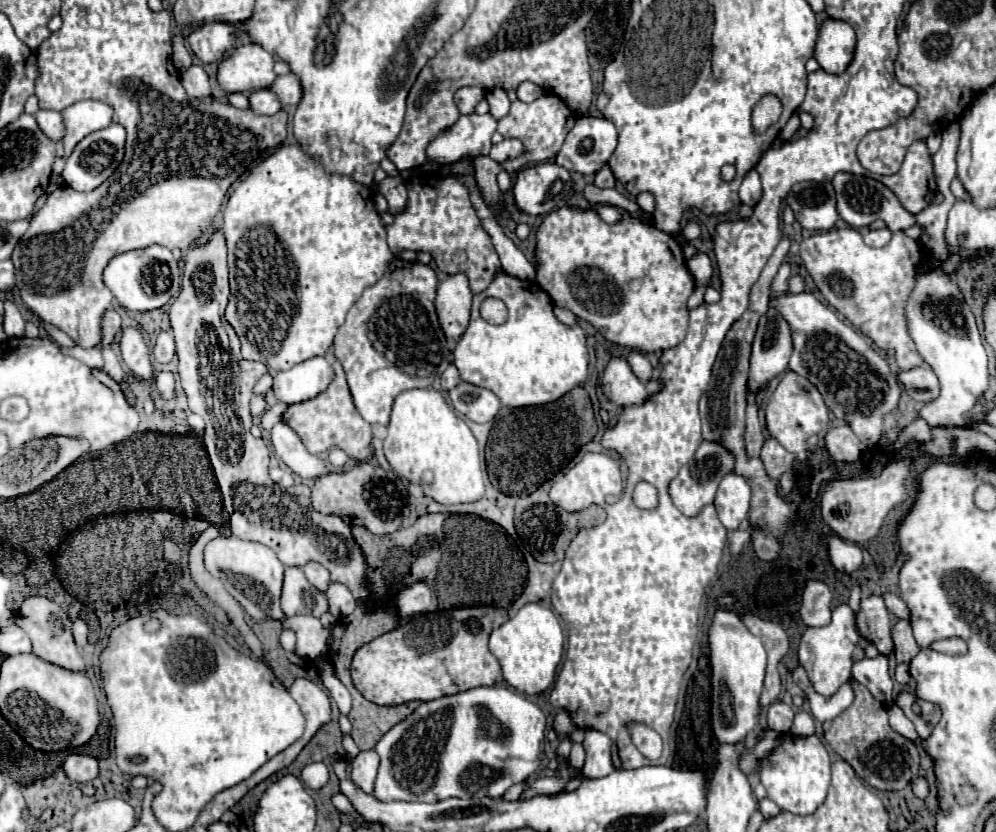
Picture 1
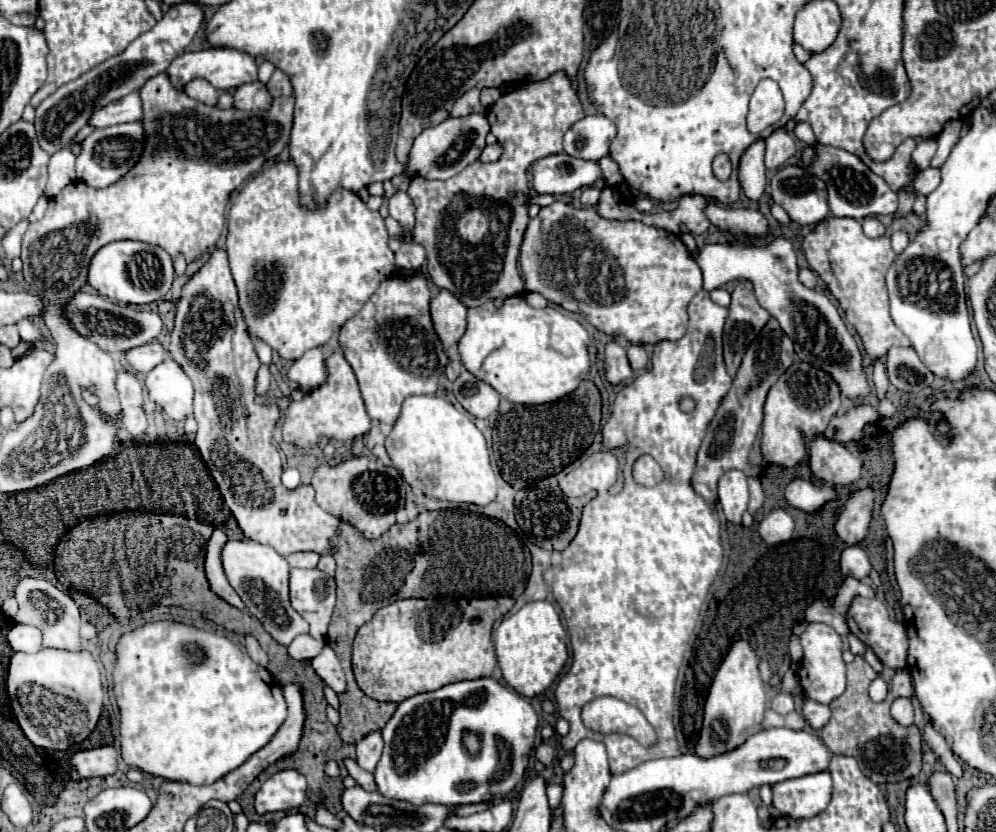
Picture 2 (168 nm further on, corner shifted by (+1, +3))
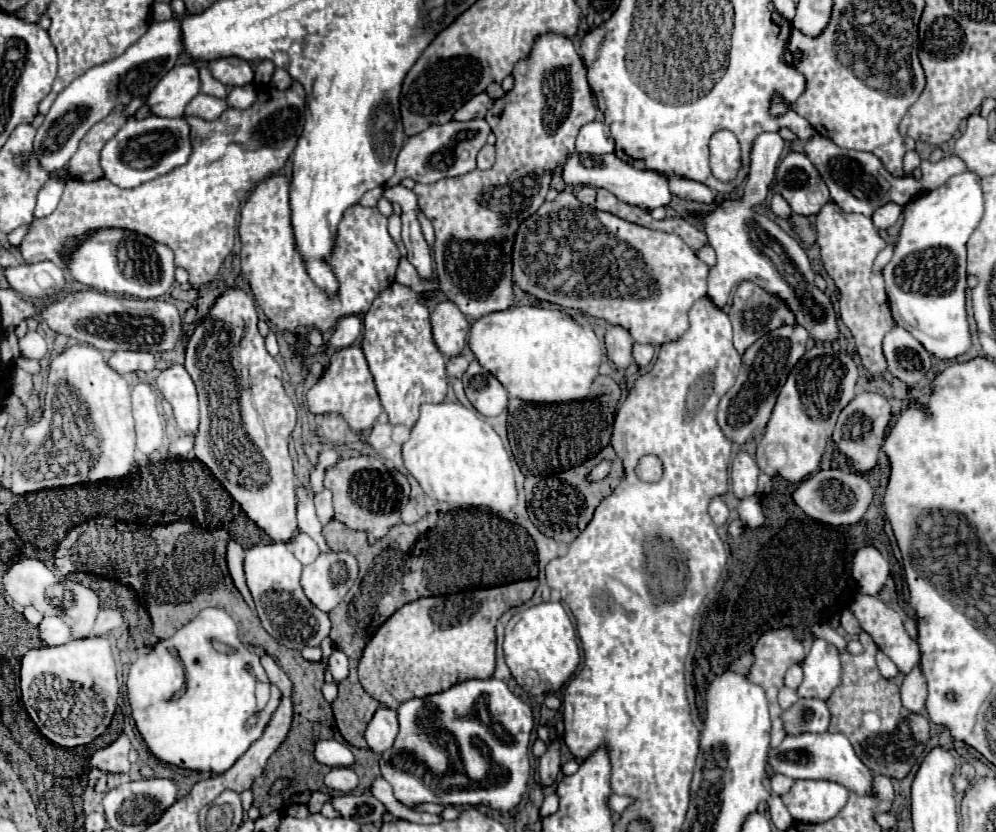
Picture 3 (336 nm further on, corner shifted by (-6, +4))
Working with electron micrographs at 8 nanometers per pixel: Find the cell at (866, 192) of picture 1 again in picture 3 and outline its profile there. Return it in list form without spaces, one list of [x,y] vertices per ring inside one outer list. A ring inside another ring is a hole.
[[[820,134],[812,136],[806,144],[804,144],[804,154],[810,158],[810,162],[814,164],[814,168],[820,172],[822,180],[826,182],[832,200],[846,212],[858,212],[864,216],[872,216],[880,206],[894,202],[898,206],[906,206],[914,196],[918,196],[924,190],[934,190],[938,186],[942,186],[950,176],[960,174],[966,170],[966,164],[956,158],[956,156],[948,156],[942,158],[940,162],[932,164],[930,160],[922,160],[922,178],[894,178],[890,176],[884,166],[880,164],[880,160],[870,154],[870,152],[858,152],[858,150],[846,150],[836,146],[830,138],[824,138]]]

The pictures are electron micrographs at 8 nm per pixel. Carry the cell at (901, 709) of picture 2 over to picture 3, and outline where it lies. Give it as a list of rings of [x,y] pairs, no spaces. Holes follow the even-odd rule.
[[[916,666],[910,674],[904,676],[902,704],[910,712],[922,712],[924,710],[924,702],[926,702],[926,680],[924,680],[920,668]]]

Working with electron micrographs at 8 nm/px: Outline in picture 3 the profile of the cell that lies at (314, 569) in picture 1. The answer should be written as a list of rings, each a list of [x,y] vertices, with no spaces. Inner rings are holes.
[[[298,534],[298,536],[294,538],[294,542],[292,542],[292,552],[294,552],[294,556],[306,566],[306,564],[310,564],[310,562],[314,562],[314,560],[318,558],[320,548],[318,548],[318,544],[316,544],[310,536]]]

